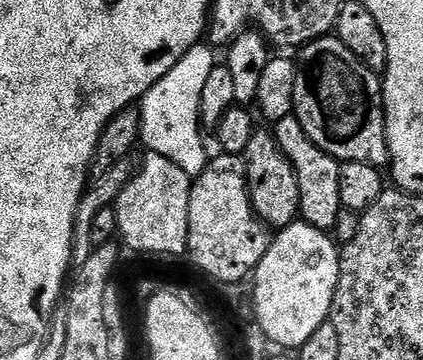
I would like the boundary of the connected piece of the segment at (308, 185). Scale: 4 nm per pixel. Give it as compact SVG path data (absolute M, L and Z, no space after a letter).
M292 113L289 117L281 117L274 120L273 130L277 145L281 145L281 153L293 165L293 169L299 175L301 185L301 215L319 231L334 232L334 227L339 223L339 215L343 211L341 205L341 181L339 180L340 160L334 159L329 153L325 153L301 129L301 121Z

